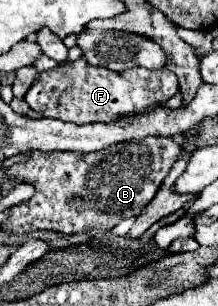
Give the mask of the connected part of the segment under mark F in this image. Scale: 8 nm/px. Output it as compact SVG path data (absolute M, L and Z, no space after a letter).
M78 58L76 62L62 62L54 70L42 72L40 80L28 90L26 102L44 118L58 118L74 124L110 124L118 116L150 112L146 108L166 104L176 92L178 78L170 70L134 68L126 72L110 72L106 68L90 66L86 60Z

